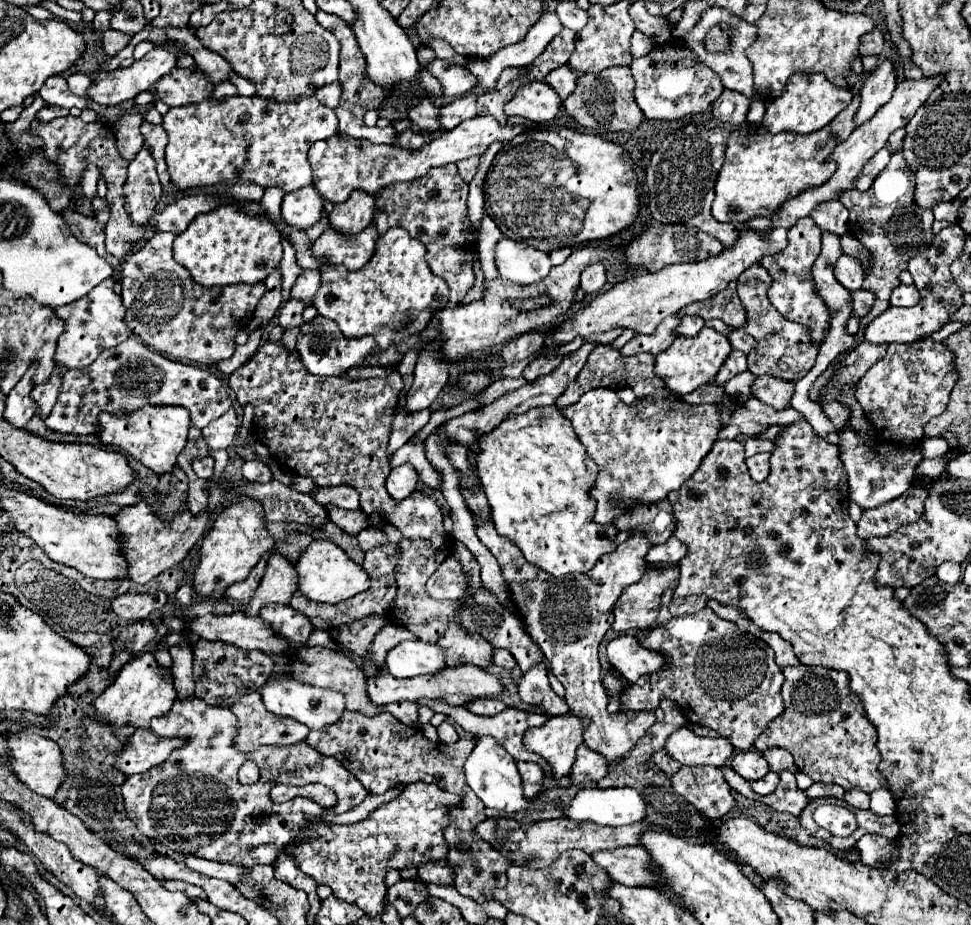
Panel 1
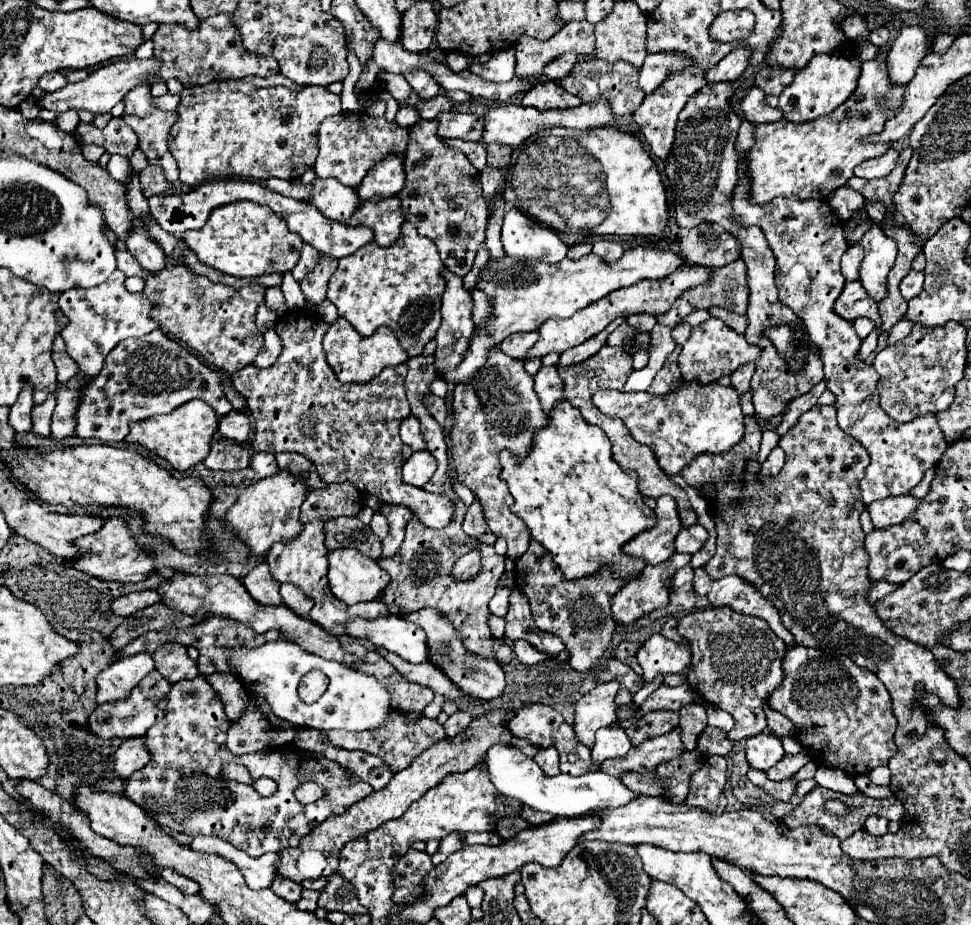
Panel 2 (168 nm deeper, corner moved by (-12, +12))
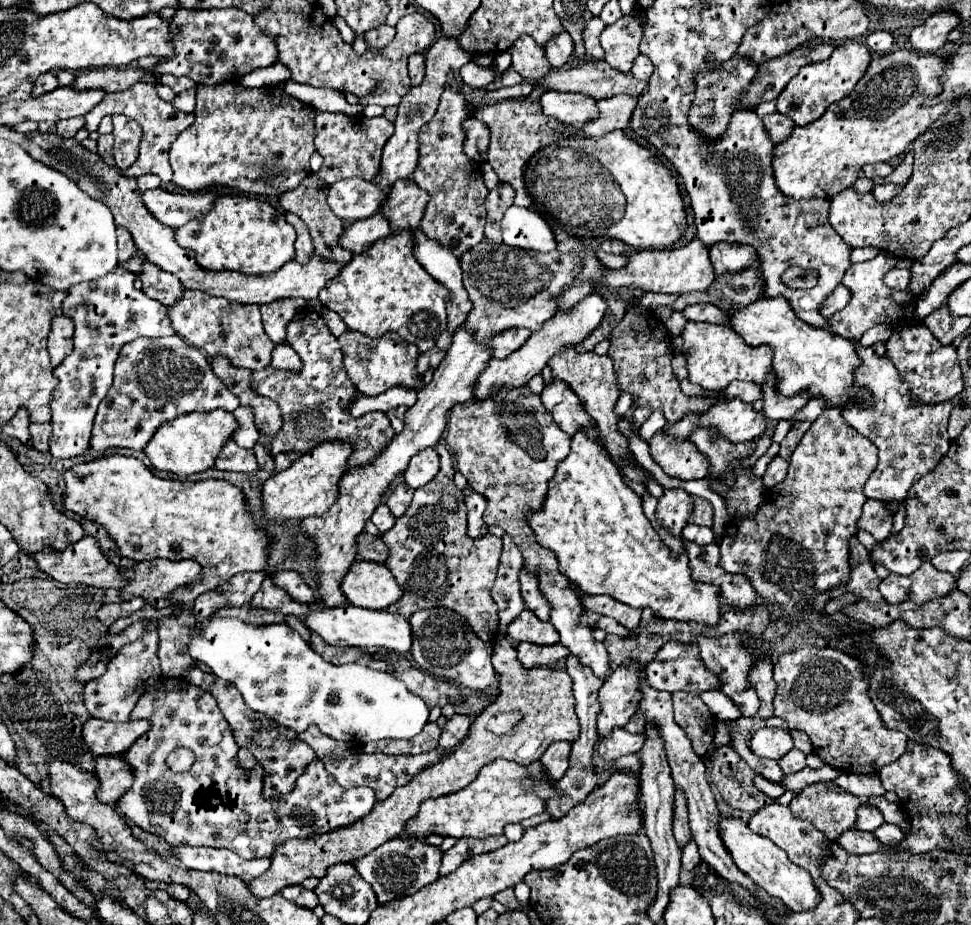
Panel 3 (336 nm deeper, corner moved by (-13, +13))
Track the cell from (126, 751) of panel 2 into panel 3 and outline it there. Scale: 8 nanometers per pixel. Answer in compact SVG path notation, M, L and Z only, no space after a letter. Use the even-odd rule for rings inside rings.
M123 754L117 756L101 756L97 760L97 776L101 782L101 788L97 792L99 800L103 800L105 804L115 804L121 794L131 788L135 774L133 768L125 762Z

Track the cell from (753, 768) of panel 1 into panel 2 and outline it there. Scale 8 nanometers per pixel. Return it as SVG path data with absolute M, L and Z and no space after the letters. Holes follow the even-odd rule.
M768 731L758 733L756 737L746 739L746 757L754 769L768 771L784 757L784 747L778 737L772 737Z

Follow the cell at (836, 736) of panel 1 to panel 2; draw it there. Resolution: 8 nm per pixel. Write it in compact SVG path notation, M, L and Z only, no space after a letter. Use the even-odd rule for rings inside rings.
M800 645L788 649L782 669L784 681L780 683L780 689L776 689L768 697L768 705L770 709L786 715L796 725L798 743L804 747L804 751L816 765L838 767L850 777L870 773L878 765L888 765L888 759L896 753L894 731L898 721L892 713L892 699L884 683L872 671L858 667L846 655L826 653L822 649L808 649Z

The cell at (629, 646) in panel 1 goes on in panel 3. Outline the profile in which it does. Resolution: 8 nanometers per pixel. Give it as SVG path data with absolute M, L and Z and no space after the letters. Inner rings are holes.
M677 640L665 642L663 648L657 652L657 656L645 666L645 680L653 688L667 690L667 692L677 692L677 690L703 692L703 690L715 690L717 688L717 678L713 678L713 674L709 670L705 670L701 664L697 644L693 644L693 642L683 644Z

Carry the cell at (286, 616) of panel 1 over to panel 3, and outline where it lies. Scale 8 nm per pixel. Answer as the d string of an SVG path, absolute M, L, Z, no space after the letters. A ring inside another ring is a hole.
M289 570L273 572L273 582L279 588L283 588L297 602L305 602L305 604L315 604L317 602L313 590L303 582L303 578L297 572L289 572Z

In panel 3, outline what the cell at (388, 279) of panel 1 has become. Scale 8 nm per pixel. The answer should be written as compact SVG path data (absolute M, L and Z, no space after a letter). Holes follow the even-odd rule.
M413 230L377 240L367 252L355 254L351 262L325 284L319 292L319 300L325 308L337 312L349 330L361 332L369 338L397 332L403 340L415 344L419 352L431 350L447 328L449 290L429 276L413 256L413 248Z

